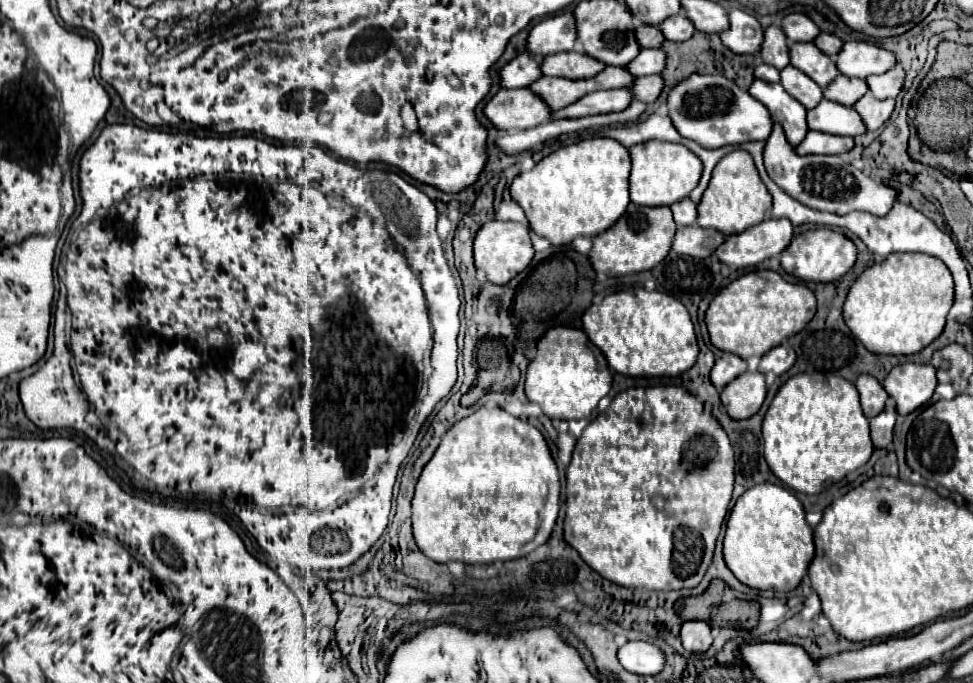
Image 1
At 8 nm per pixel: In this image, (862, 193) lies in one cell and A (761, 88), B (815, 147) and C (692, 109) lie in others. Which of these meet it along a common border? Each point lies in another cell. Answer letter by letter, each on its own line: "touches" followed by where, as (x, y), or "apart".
A: touches (785, 134)
B: touches (817, 154)
C: touches (770, 133)

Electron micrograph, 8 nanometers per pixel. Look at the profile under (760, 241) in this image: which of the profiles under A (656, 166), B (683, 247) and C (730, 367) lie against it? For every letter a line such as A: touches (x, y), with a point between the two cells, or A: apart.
A: apart
B: touches (720, 245)
C: apart

